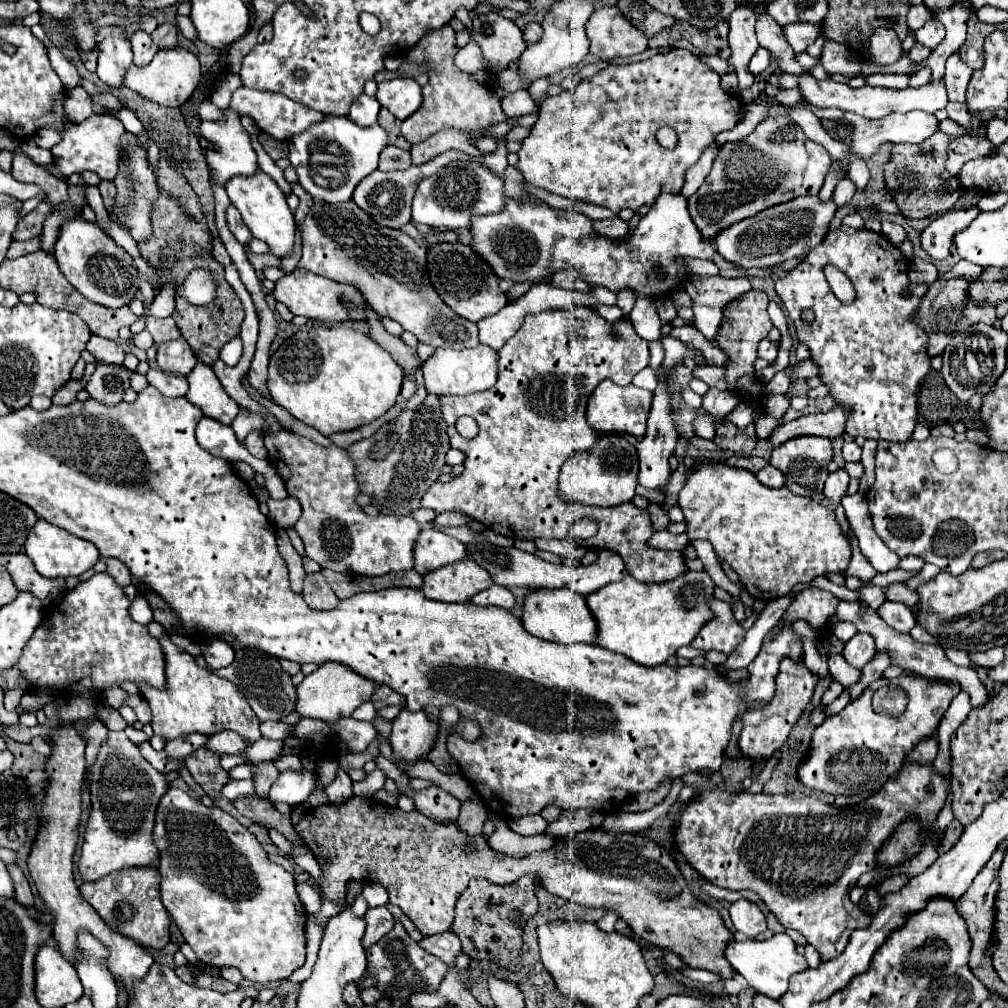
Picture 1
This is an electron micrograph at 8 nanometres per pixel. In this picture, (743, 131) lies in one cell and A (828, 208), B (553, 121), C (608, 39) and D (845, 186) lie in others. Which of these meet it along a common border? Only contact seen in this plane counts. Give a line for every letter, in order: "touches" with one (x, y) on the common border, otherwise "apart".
A: apart
B: touches (730, 128)
C: apart
D: apart

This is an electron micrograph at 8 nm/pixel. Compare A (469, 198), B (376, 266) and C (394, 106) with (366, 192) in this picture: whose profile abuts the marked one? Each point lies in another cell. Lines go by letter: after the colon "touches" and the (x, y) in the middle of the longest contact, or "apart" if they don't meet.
A: touches (419, 183)
B: touches (373, 218)
C: apart

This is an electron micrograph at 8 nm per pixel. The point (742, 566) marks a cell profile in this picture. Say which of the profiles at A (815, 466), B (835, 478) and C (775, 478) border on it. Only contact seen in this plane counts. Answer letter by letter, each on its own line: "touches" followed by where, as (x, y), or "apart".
A: touches (800, 494)
B: touches (827, 507)
C: touches (767, 486)

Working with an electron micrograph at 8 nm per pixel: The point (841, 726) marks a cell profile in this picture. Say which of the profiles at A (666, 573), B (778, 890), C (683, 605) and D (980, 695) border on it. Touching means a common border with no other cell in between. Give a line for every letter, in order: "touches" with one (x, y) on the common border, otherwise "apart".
A: apart
B: touches (889, 778)
C: apart
D: touches (941, 680)

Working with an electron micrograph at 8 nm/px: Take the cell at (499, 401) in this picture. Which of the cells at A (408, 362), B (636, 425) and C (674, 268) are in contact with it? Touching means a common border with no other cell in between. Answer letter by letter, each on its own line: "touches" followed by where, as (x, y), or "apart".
A: apart
B: touches (591, 395)
C: touches (636, 332)

